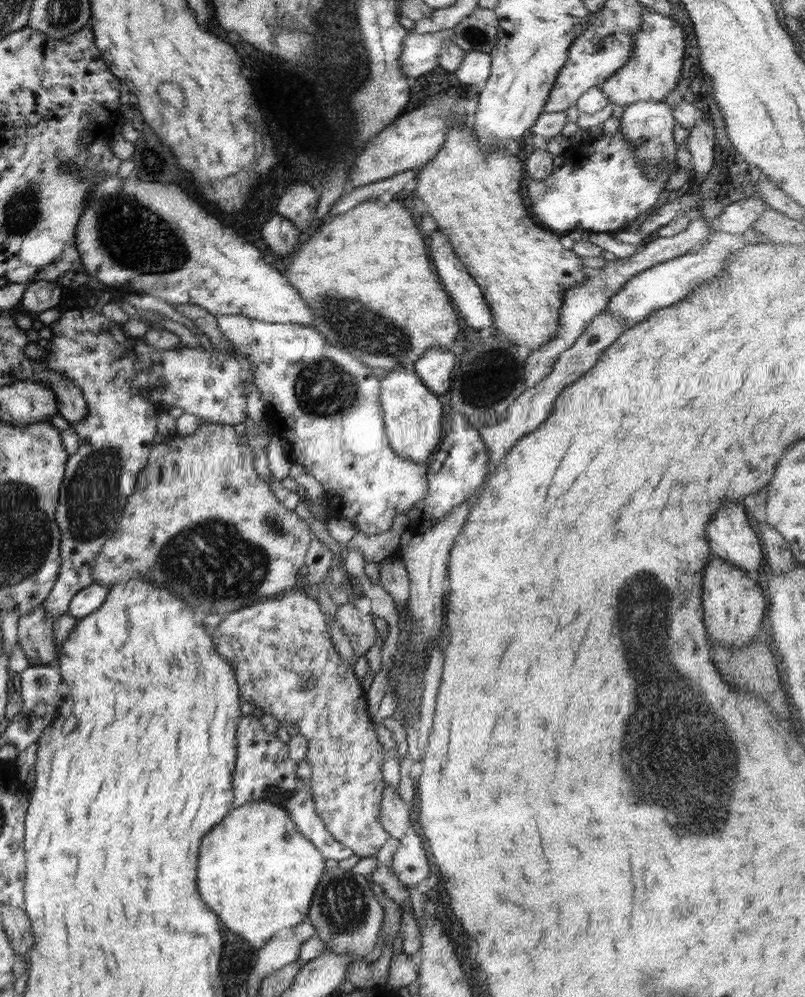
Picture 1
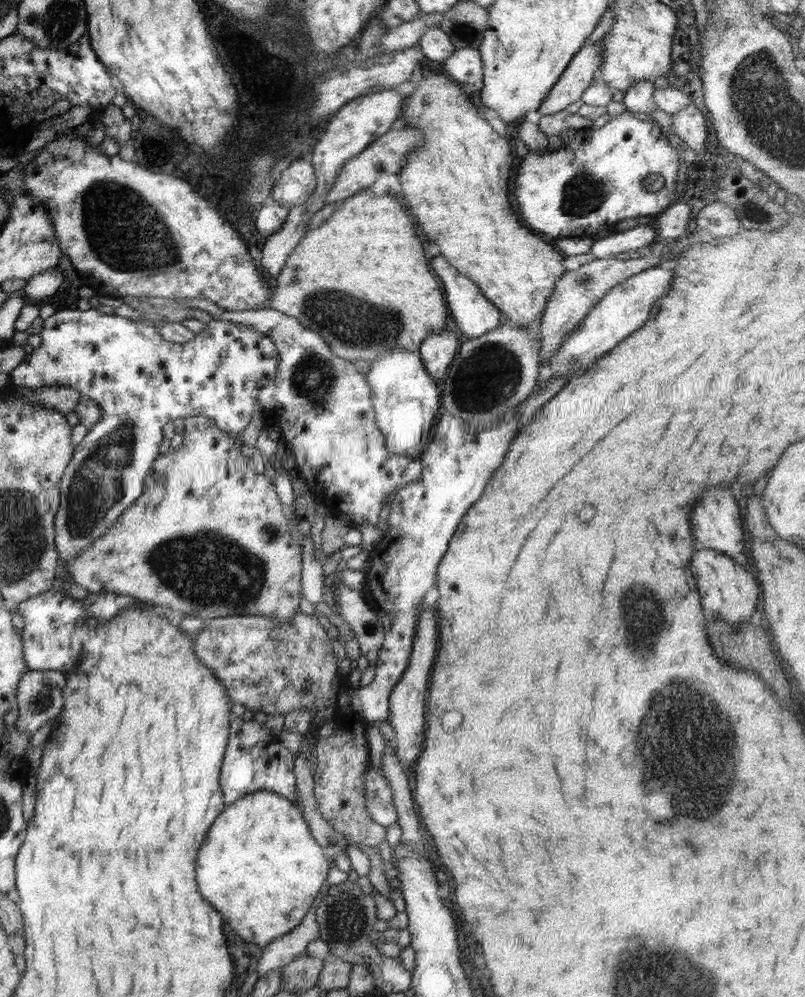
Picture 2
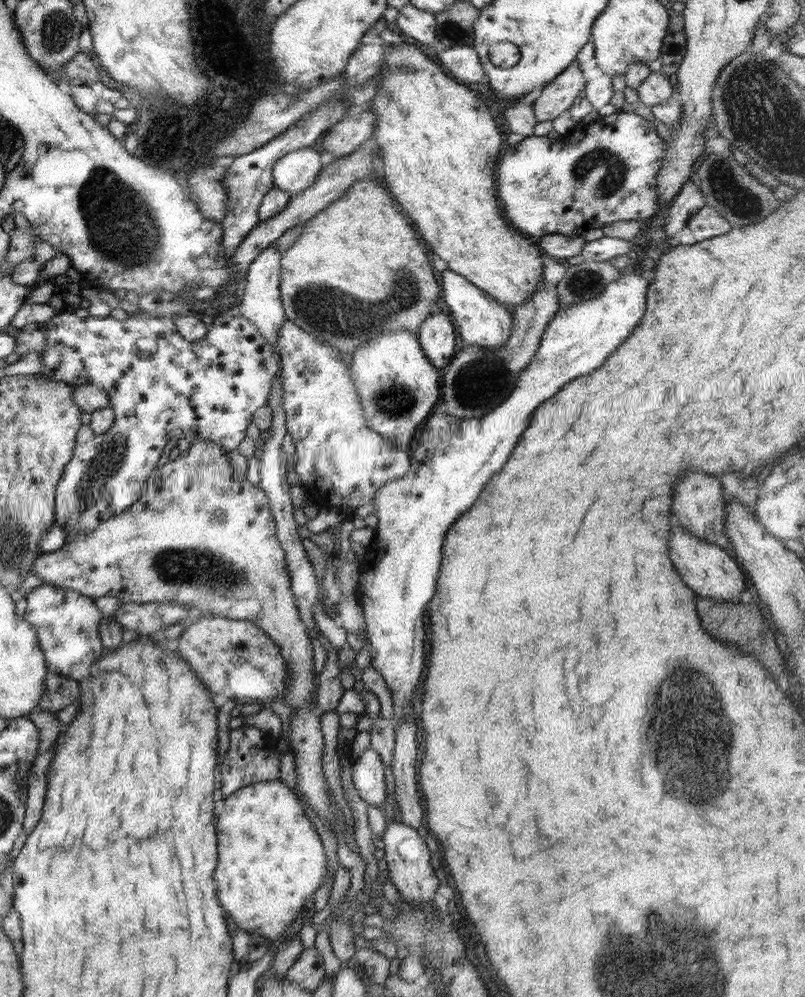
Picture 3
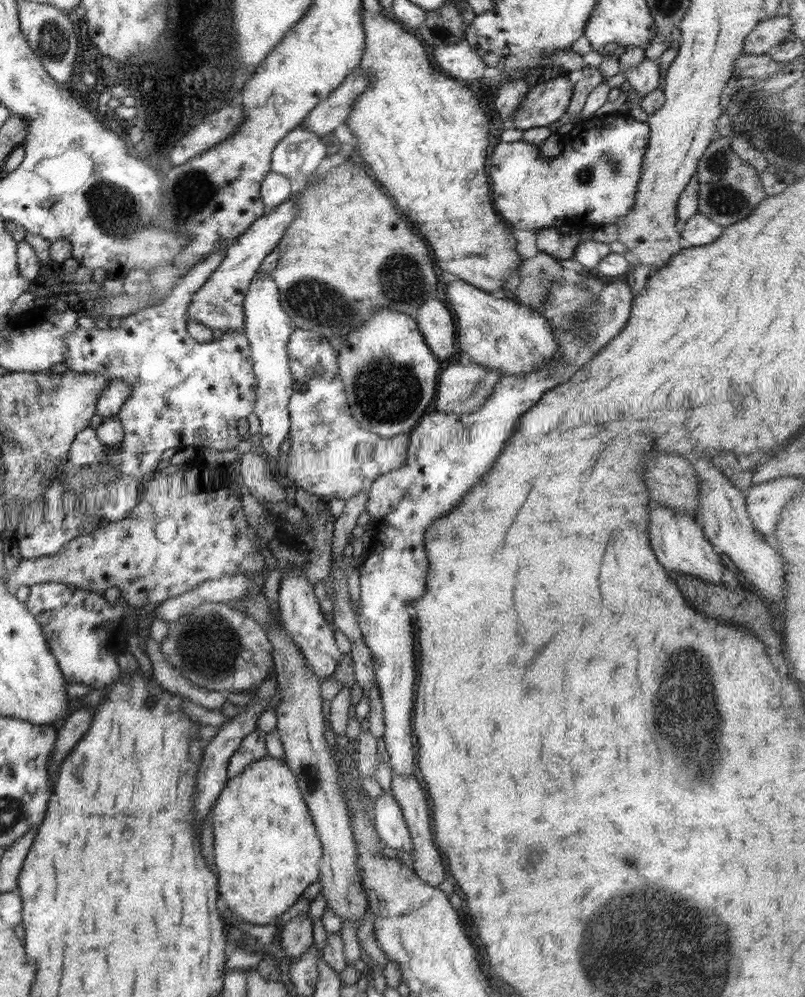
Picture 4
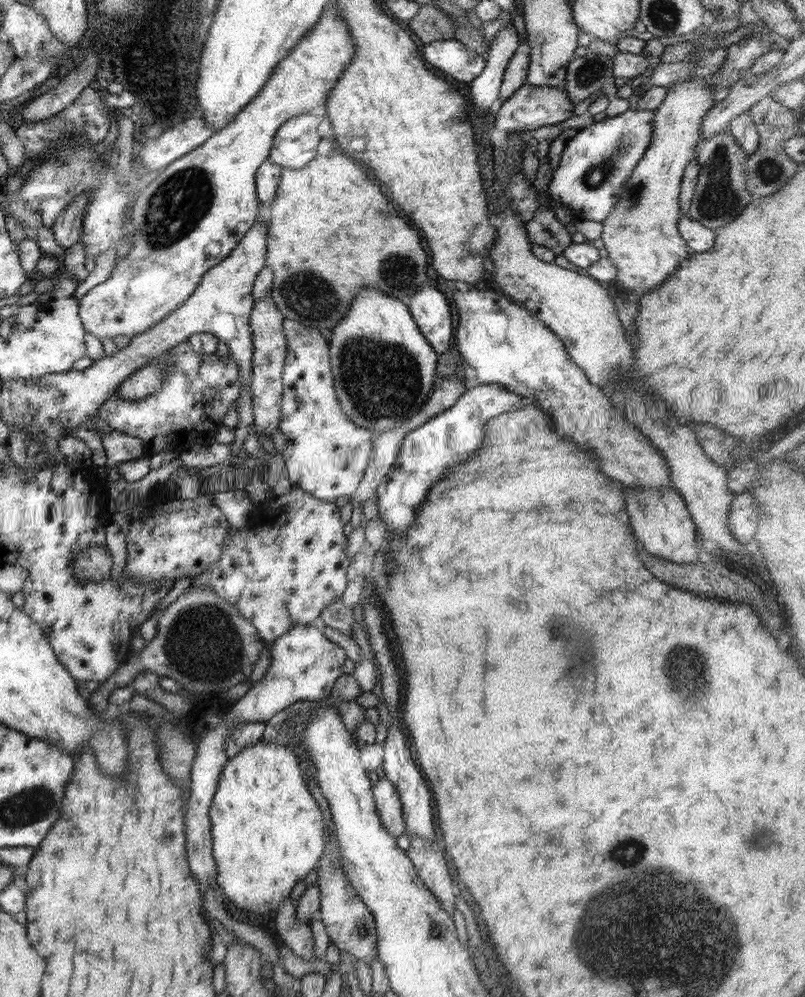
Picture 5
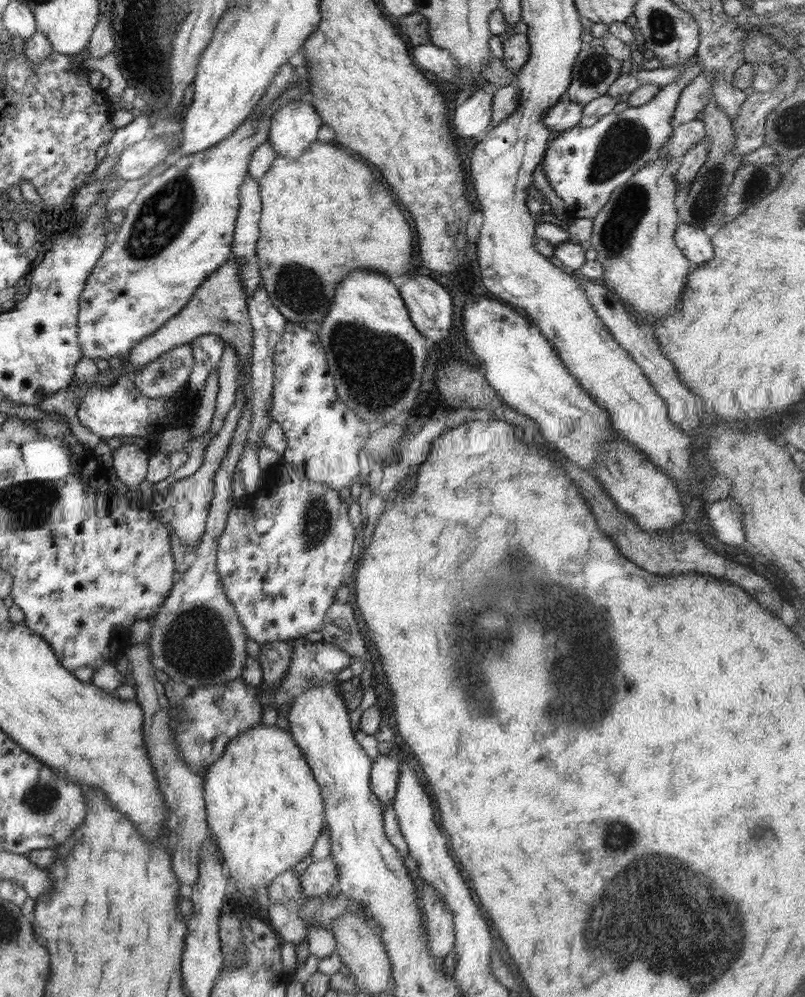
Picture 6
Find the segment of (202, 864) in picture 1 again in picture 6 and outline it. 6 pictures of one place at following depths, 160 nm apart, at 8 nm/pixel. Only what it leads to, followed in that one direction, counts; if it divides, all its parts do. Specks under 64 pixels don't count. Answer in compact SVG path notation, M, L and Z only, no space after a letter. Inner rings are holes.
M260 723L232 739L223 755L208 767L203 778L203 797L212 838L217 843L226 873L233 877L231 889L240 891L247 898L268 889L278 874L311 856L325 821L321 788L306 757L290 731L284 731L276 724L266 726Z

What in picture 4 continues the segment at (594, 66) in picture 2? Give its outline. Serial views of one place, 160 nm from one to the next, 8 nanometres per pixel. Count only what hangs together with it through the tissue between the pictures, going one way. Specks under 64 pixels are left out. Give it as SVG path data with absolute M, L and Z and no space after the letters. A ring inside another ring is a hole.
M563 72L550 81L529 90L528 95L512 117L512 124L522 131L535 127L548 127L568 112L573 96L573 82Z

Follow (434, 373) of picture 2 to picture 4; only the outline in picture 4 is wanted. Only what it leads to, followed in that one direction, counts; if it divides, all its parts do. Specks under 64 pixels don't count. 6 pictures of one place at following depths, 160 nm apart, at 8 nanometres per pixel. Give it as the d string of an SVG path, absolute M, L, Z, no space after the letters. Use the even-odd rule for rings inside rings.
M430 298L418 308L418 314L414 319L432 354L438 360L450 358L454 352L454 336L456 336L454 318L450 310L440 300Z

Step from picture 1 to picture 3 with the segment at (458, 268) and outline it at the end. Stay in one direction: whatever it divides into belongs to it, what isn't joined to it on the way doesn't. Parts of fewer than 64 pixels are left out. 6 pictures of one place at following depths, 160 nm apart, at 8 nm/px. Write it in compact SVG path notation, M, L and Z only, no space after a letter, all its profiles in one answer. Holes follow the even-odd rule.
M452 270L442 272L442 300L450 308L452 322L458 328L458 334L464 342L475 344L481 347L494 348L503 345L503 342L510 336L513 321L512 310L503 304L496 302L490 295L481 288L474 286L464 276L460 276Z

